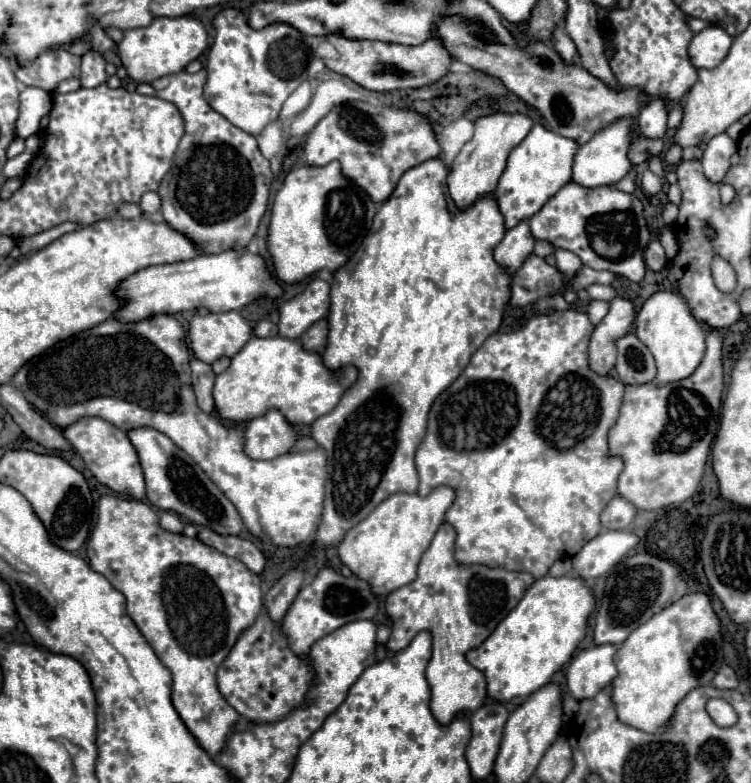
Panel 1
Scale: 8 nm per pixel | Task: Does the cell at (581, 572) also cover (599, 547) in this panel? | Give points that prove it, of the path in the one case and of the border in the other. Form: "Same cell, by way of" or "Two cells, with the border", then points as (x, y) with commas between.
Same cell, by way of (588, 556)

